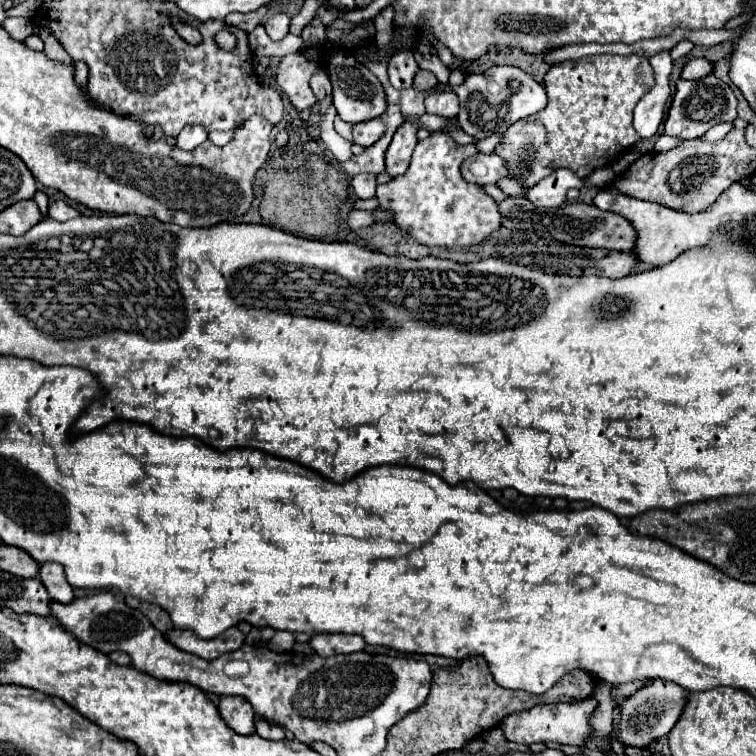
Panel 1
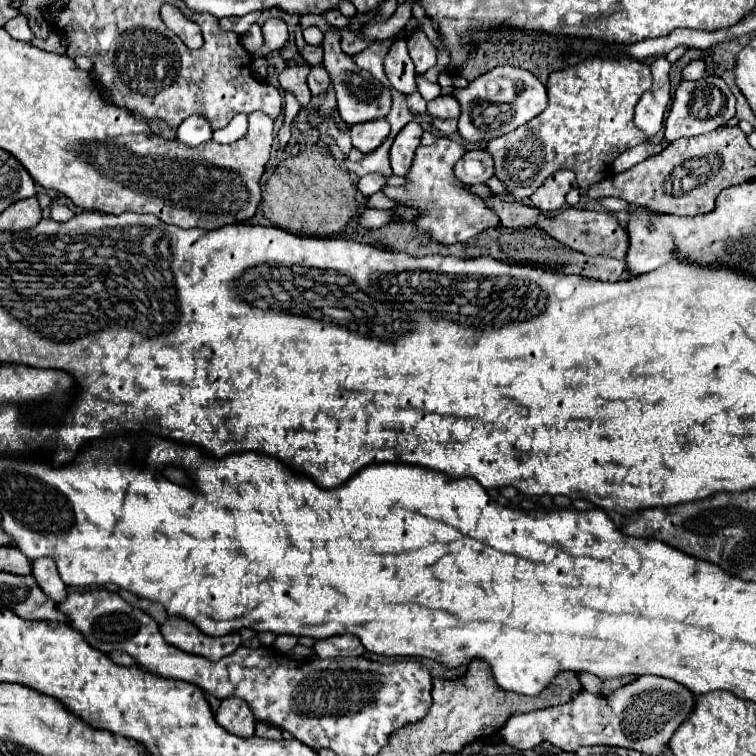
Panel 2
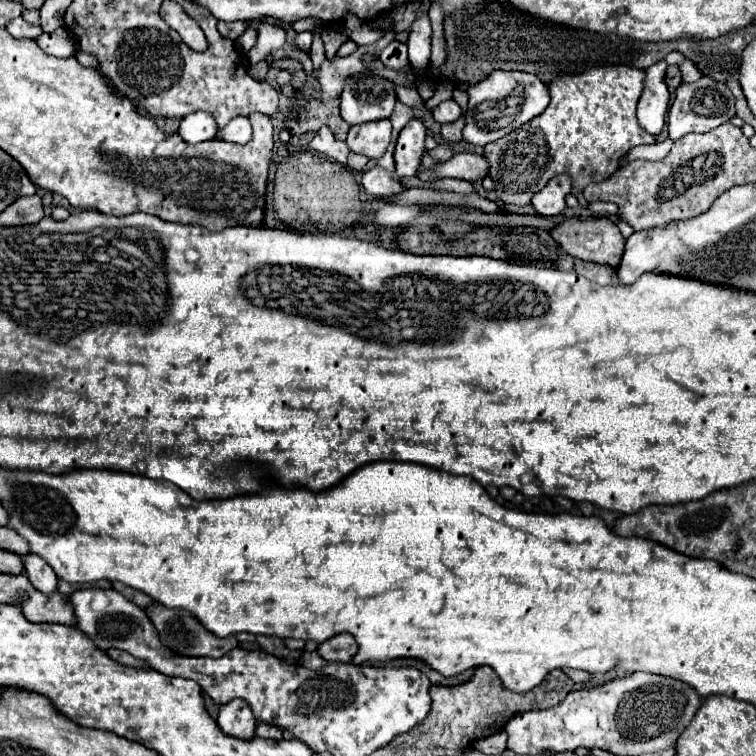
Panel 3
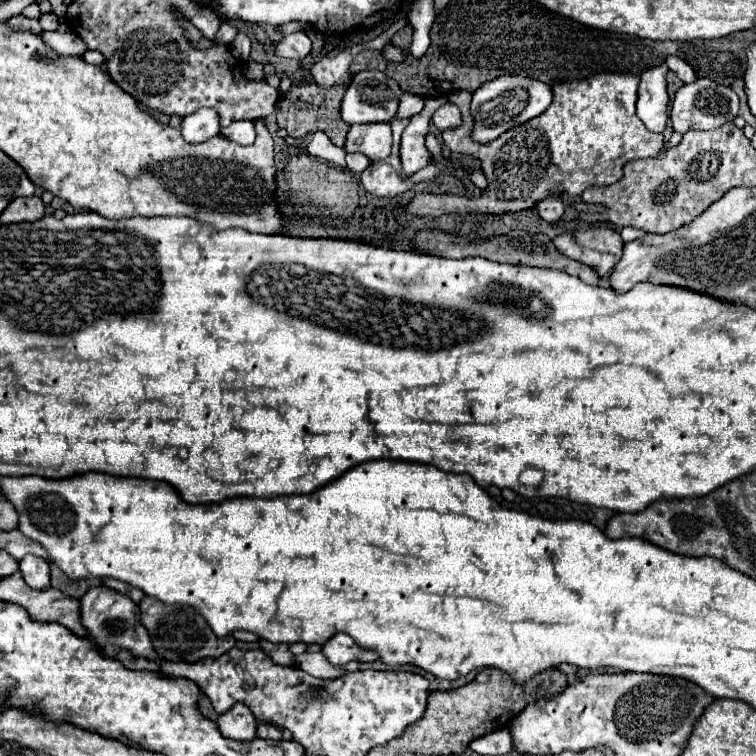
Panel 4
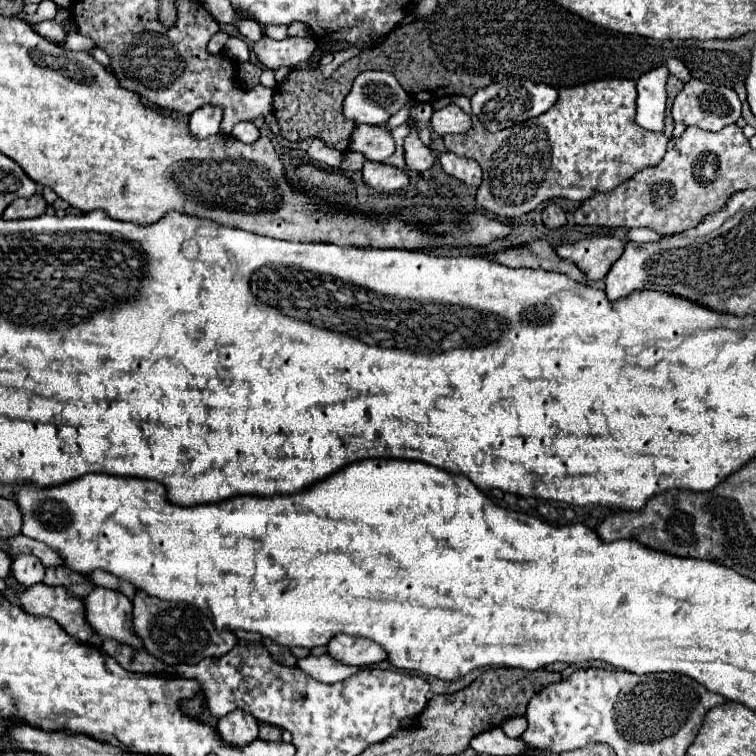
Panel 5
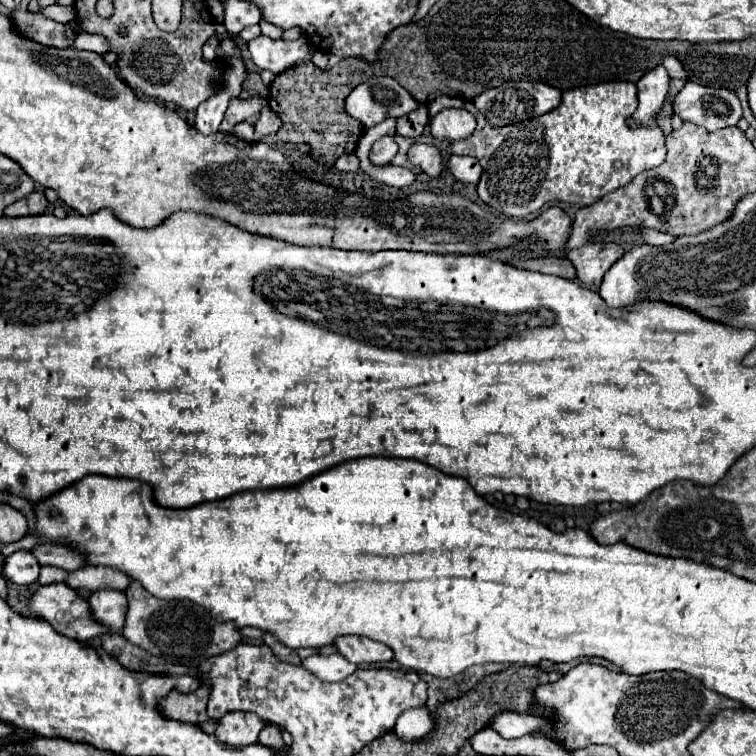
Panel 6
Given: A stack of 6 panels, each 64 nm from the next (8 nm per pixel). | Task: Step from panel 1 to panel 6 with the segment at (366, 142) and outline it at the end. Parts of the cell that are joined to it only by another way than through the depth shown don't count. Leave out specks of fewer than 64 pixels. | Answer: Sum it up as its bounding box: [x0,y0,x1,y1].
[370,136,398,166]

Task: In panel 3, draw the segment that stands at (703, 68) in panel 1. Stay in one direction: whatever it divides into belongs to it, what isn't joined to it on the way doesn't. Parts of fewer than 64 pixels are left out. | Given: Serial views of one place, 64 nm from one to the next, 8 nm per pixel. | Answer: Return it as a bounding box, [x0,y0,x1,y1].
[676,56,700,82]

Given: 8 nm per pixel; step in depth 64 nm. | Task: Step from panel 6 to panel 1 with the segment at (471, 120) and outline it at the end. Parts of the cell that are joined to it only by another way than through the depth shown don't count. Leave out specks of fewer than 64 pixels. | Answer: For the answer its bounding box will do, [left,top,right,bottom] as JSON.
[426,90,458,118]

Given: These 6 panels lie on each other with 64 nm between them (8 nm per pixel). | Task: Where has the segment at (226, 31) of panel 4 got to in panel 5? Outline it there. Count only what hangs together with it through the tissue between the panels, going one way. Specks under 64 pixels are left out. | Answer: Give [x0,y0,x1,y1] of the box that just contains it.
[208,30,228,54]

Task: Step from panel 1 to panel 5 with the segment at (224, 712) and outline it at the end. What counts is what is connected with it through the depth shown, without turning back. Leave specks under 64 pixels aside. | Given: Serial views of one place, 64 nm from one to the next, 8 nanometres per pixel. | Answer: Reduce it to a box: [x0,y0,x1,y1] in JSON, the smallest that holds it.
[216,708,258,746]

